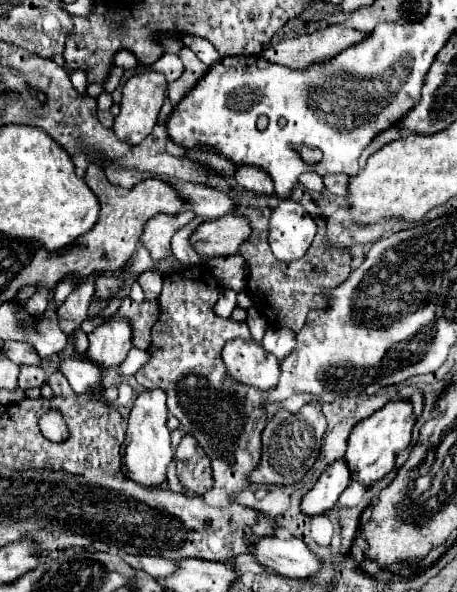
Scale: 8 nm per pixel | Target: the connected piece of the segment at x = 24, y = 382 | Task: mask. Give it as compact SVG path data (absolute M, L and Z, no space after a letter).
M20 366L20 376L18 376L18 386L22 390L28 388L40 388L46 382L44 370L40 366Z

